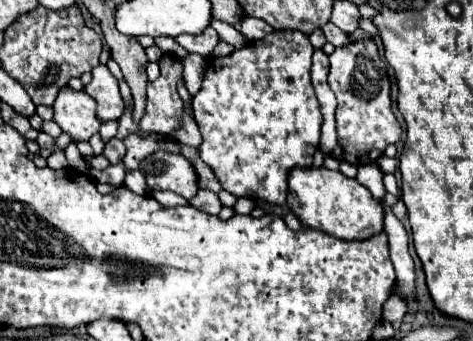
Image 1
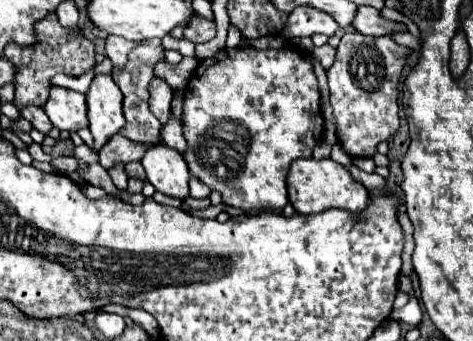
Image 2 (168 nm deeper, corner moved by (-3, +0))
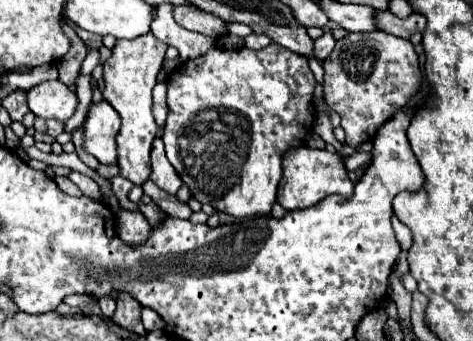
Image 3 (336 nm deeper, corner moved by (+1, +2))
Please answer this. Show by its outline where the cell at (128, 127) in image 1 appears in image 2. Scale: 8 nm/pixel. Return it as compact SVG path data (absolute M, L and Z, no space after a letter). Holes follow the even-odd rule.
M144 41L142 45L138 45L130 55L128 55L128 65L124 67L122 73L112 73L114 81L118 83L120 91L124 93L124 117L126 117L126 125L122 127L122 135L138 141L138 143L156 143L160 137L160 121L152 115L152 111L148 109L148 83L154 77L152 69L154 65L164 59L164 51L160 47L160 41Z

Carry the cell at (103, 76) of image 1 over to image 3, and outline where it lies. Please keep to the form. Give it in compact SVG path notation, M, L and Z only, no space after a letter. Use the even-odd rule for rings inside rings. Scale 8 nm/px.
M108 101L90 107L84 123L84 147L102 165L116 165L116 135L120 129L120 115Z

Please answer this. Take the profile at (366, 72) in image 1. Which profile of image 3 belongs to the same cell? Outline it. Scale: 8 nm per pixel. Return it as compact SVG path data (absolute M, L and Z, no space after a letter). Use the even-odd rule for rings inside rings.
M386 31L348 33L344 39L336 41L332 55L322 61L322 67L324 101L342 117L346 143L352 147L366 139L374 139L378 127L406 105L422 87L422 71L412 43Z

